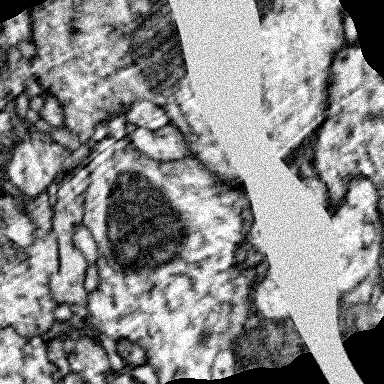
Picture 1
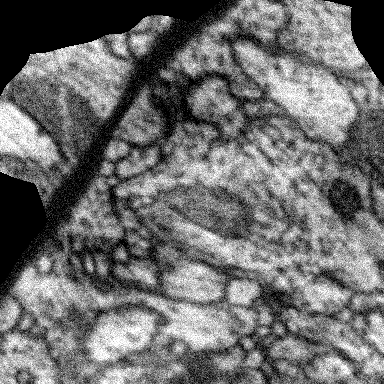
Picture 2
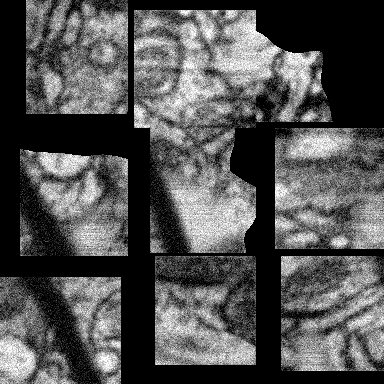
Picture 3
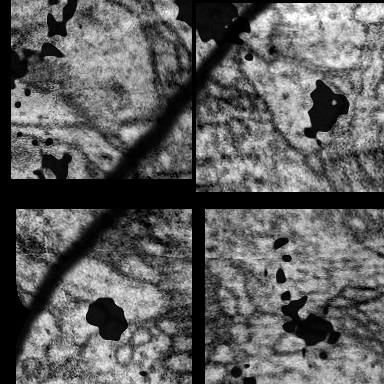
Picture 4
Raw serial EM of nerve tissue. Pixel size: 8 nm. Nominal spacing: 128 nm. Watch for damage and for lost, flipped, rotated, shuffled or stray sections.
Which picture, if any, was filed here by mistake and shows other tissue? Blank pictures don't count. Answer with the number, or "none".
3

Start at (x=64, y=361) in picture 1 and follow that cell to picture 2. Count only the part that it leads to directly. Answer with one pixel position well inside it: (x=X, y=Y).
(x=283, y=368)

